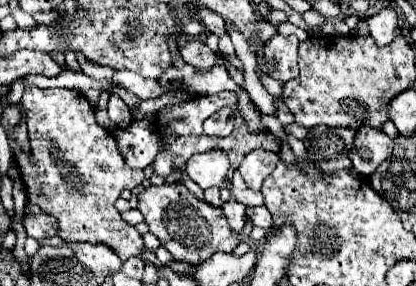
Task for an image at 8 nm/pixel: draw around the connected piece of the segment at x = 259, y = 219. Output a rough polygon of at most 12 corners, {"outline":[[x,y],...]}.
{"outline":[[267,207],[247,209],[251,223],[263,229],[273,227]]}

